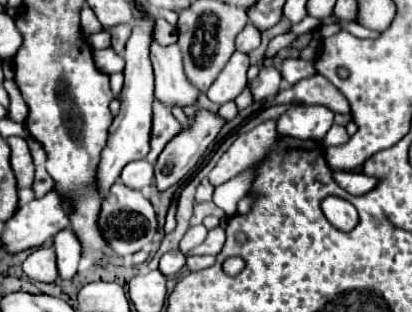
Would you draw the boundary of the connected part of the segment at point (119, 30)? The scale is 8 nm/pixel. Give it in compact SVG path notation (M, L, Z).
M120 24L120 26L112 26L112 28L110 28L112 48L114 48L118 54L124 52L124 44L126 44L130 32L132 32L132 24Z

